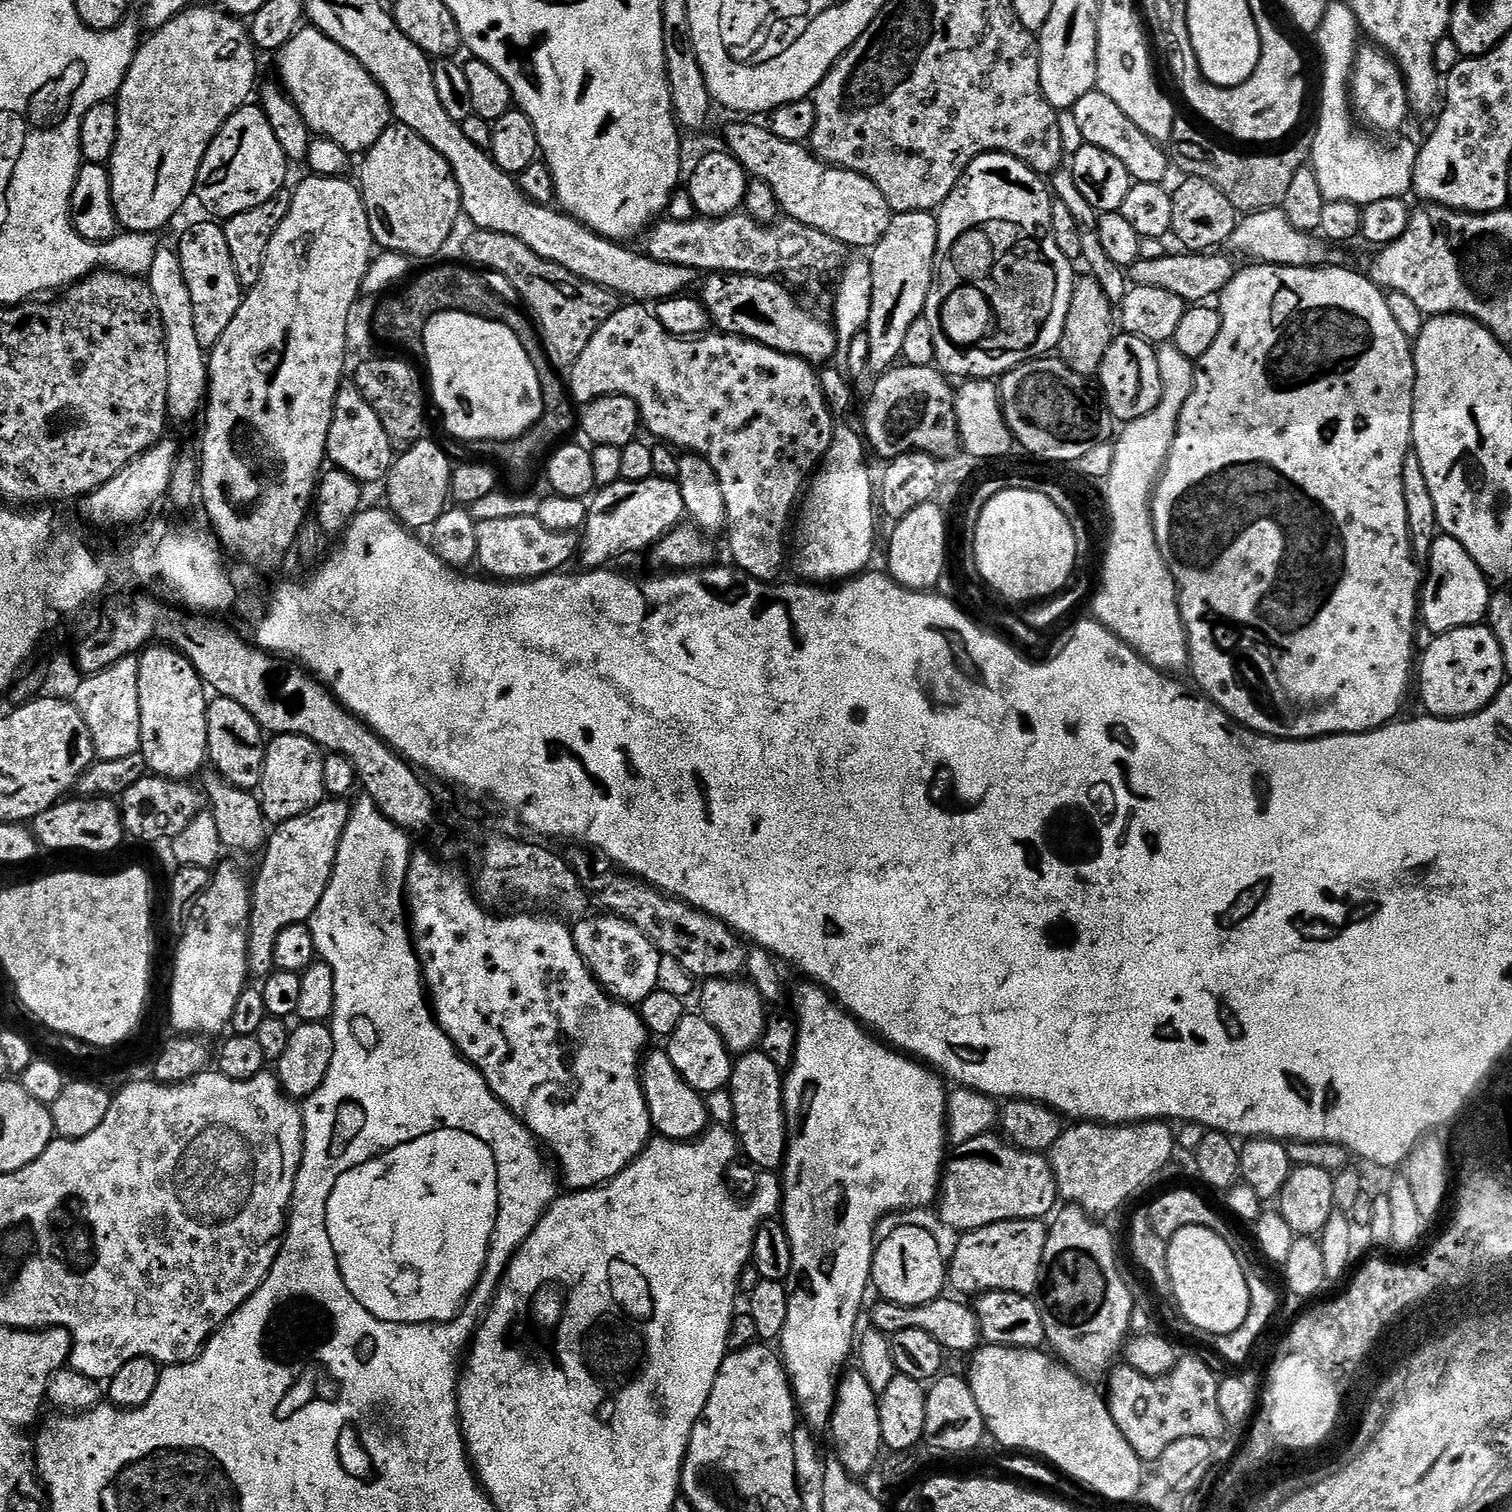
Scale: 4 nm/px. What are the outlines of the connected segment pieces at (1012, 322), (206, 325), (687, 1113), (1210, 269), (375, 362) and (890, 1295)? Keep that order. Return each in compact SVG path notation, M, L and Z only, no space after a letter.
M987 152L970 162L970 166L964 171L964 177L956 183L956 189L940 205L936 216L935 272L932 274L932 288L929 290L928 300L922 315L933 330L938 329L934 331L933 342L936 351L935 363L938 365L939 371L949 377L960 376L959 378L995 381L1004 373L1014 371L1019 364L1024 364L1028 360L1039 360L1057 351L1062 338L1063 326L1066 325L1066 314L1070 310L1074 275L1072 276L1073 265L1064 257L1062 250L1058 250L1052 237L1050 206L1053 199L1053 193L1040 173L1035 172L1030 166L1026 166L1021 160L1005 152Z
M209 221L188 227L176 244L193 303L194 330L197 331L198 342L206 350L210 350L221 340L244 297L244 289L238 282L223 227L215 221Z
M667 1051L651 1052L643 1057L639 1077L644 1086L653 1129L665 1140L695 1140L710 1124L705 1097L695 1092L678 1074L678 1070L674 1070Z
M1187 250L1177 251L1177 256L1166 254L1162 258L1150 258L1149 260L1136 259L1126 268L1127 279L1135 286L1154 286L1158 290L1170 290L1170 294L1178 294L1178 298L1184 300L1185 305L1200 306L1211 298L1219 297L1220 291L1231 282L1236 275L1237 265L1232 265L1233 257L1216 256L1220 254L1209 254L1207 252L1190 252Z
M384 356L362 362L354 369L354 382L358 390L362 390L362 398L378 414L378 422L386 430L386 434L392 439L397 449L409 448L411 444L425 439L424 432L424 396L426 400L426 384L421 376L416 373L412 364L404 360L391 360Z
M904 1224L896 1228L888 1237L875 1245L872 1254L872 1278L874 1288L881 1292L883 1299L890 1304L901 1304L904 1308L913 1308L919 1304L929 1304L932 1300L941 1299L943 1288L946 1288L946 1256L940 1253L940 1244L924 1228L915 1228Z

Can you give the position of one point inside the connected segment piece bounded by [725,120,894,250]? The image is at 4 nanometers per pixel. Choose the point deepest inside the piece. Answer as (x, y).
(846, 206)

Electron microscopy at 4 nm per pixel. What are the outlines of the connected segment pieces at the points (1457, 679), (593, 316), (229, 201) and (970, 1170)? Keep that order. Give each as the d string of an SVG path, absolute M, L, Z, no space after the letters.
M1475 624L1444 632L1429 641L1424 657L1421 660L1419 657L1418 660L1418 680L1420 676L1420 700L1424 703L1423 711L1430 716L1439 716L1442 720L1457 720L1481 712L1506 683L1504 649L1501 648L1495 631L1484 624Z
M472 230L469 233L464 240L464 256L469 260L465 261L477 269L489 268L490 271L505 276L512 283L513 290L524 299L523 307L530 313L531 319L540 333L540 340L544 343L544 352L548 355L549 362L557 370L572 369L574 362L578 362L578 358L582 358L582 350L586 350L590 338L594 338L597 330L616 313L617 308L621 307L621 297L614 292L607 292L602 286L594 286L590 282L570 274L570 270L566 270L554 262L546 262L546 258L538 258L538 254L534 254L534 250L530 250L530 246L526 246L526 242L518 242L518 238L510 238L510 234L479 230Z
M249 102L238 109L213 138L198 170L194 196L206 211L213 212L213 217L242 214L274 198L274 194L285 187L288 168L290 161L282 154L282 146L278 146L278 138L274 138L274 130L270 130L263 107Z
M992 1134L979 1136L959 1145L955 1149L956 1157L953 1160L951 1157L943 1169L938 1193L940 1220L946 1227L953 1228L956 1234L989 1228L991 1224L1007 1220L1044 1220L1047 1212L1058 1204L1056 1179L1049 1157L1039 1152L1024 1151L1003 1139L995 1140L994 1137Z

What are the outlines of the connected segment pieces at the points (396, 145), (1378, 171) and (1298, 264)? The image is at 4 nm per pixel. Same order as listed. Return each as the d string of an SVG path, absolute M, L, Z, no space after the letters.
M393 122L388 125L382 138L378 138L378 142L374 142L374 146L363 153L361 160L364 161L361 164L359 161L358 164L358 187L366 206L373 241L381 249L400 252L409 258L417 256L420 260L428 260L431 256L438 255L443 250L444 243L451 238L456 223L462 220L458 182L446 158L442 158L442 154L438 154L434 146L418 138L414 130Z
M1342 2L1329 3L1326 18L1322 18L1322 26L1314 33L1314 40L1320 47L1320 60L1324 63L1324 81L1320 84L1320 121L1312 136L1310 167L1317 176L1325 201L1363 206L1381 198L1407 197L1412 192L1417 141L1404 140L1397 148L1383 148L1378 141L1371 140L1376 138L1357 127L1350 111L1352 63L1356 60L1359 40L1362 40L1360 24L1350 6Z
M1281 207L1241 215L1237 219L1234 234L1230 234L1227 247L1229 249L1233 248L1231 251L1237 257L1239 257L1238 255L1245 256L1248 259L1245 261L1262 264L1283 264L1292 270L1318 268L1329 263L1329 245L1319 235L1311 232L1299 232L1294 229Z

